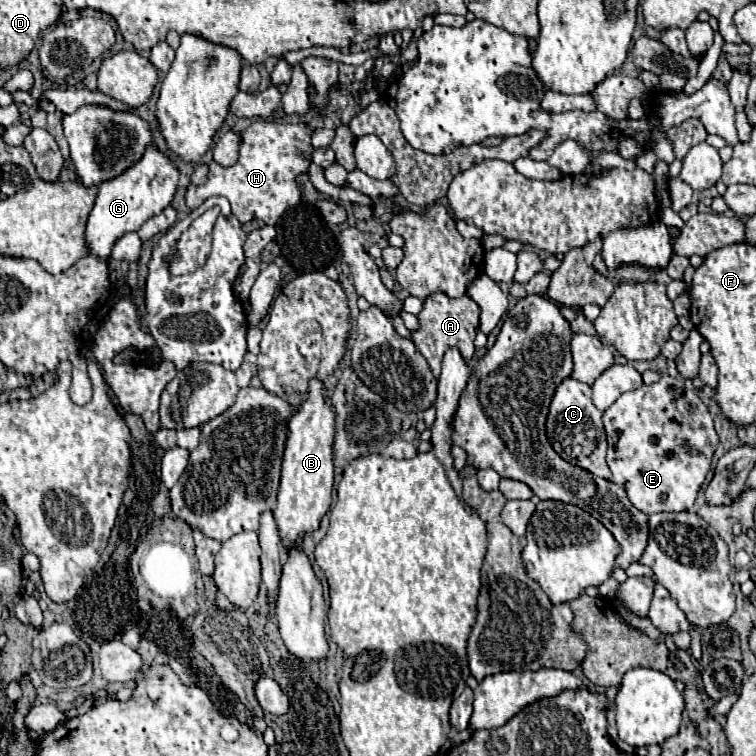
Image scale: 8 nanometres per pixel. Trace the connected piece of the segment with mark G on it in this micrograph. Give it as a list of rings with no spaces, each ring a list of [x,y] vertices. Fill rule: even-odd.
[[[148,144],[146,152],[134,166],[130,166],[126,172],[122,172],[116,178],[104,180],[98,186],[98,198],[86,224],[86,242],[90,252],[100,258],[108,258],[114,242],[122,234],[140,230],[140,226],[148,218],[158,216],[172,202],[178,188],[178,180],[180,180],[180,170],[174,166],[174,162],[154,144]]]

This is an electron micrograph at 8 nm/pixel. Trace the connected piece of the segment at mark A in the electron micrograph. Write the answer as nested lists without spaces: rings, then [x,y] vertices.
[[[436,292],[434,296],[428,296],[424,300],[424,310],[418,314],[418,320],[420,320],[420,330],[412,334],[414,344],[420,350],[420,354],[428,360],[428,366],[436,378],[440,378],[442,358],[450,348],[458,348],[466,362],[472,360],[476,352],[474,338],[478,334],[478,320],[480,320],[480,306],[472,298],[462,296],[454,300],[454,298],[448,298],[446,294]]]

